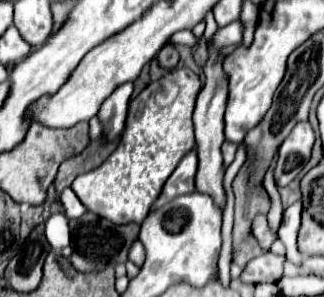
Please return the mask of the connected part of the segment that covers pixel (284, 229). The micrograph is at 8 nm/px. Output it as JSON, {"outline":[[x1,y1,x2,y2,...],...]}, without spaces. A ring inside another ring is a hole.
{"outline":[[296,201,284,211,282,225,278,229,280,241,286,245,286,259,290,259,296,265,302,265,302,255,296,249,296,235,300,229,300,215,302,215,302,201]]}

